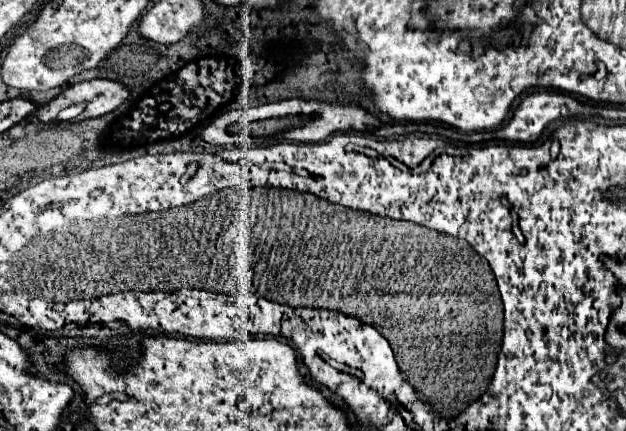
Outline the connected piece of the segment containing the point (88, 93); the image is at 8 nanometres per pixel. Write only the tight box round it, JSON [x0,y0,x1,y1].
[37,78,129,122]

